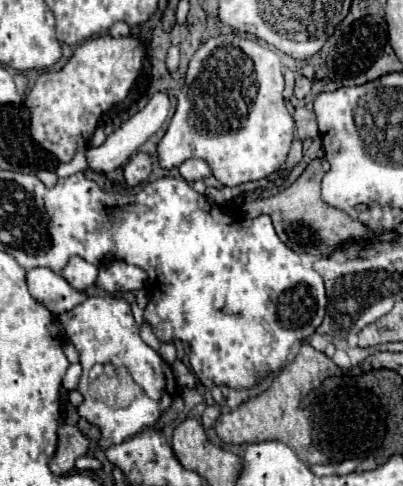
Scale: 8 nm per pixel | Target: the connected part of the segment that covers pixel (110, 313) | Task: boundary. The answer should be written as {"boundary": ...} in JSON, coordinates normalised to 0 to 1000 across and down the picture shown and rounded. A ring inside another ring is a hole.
{"boundary":[[[280,607],[221,611],[213,621],[194,626],[184,638],[144,650],[144,658],[149,658],[154,691],[169,695],[199,728],[203,778],[199,778],[194,802],[208,815],[208,827],[203,835],[194,835],[194,852],[213,860],[223,872],[248,881],[253,901],[243,914],[253,922],[268,922],[318,905],[323,897],[347,893],[362,877],[382,877],[387,864],[422,840],[437,807],[437,786],[432,786],[427,757],[417,761],[417,745],[407,745],[402,733],[347,695],[342,687],[347,679],[337,663],[328,663],[333,650],[313,613]],[[233,749],[313,753],[318,765],[333,765],[333,786],[337,794],[347,794],[352,811],[328,827],[318,827],[313,835],[273,835],[258,823],[228,819],[218,802],[223,794],[218,765]]]}

